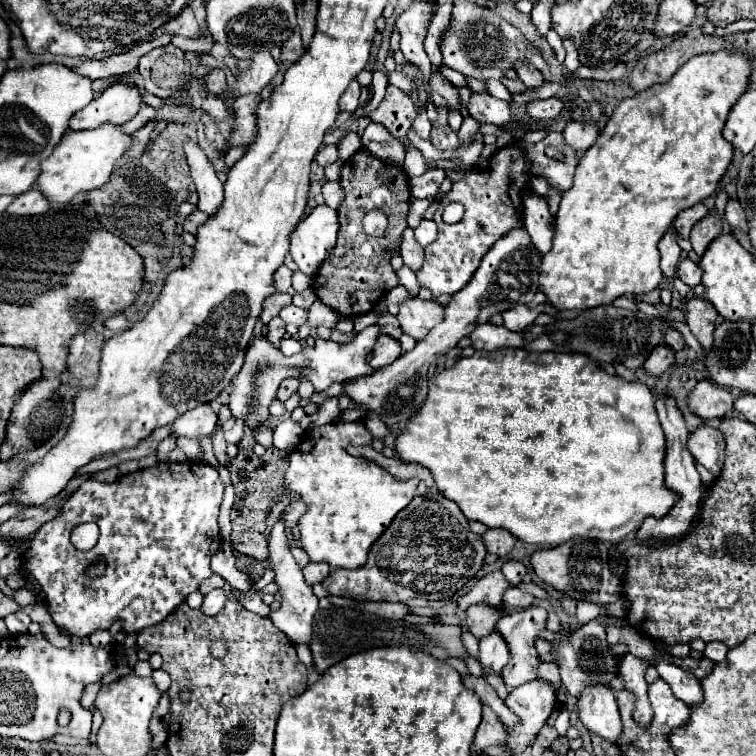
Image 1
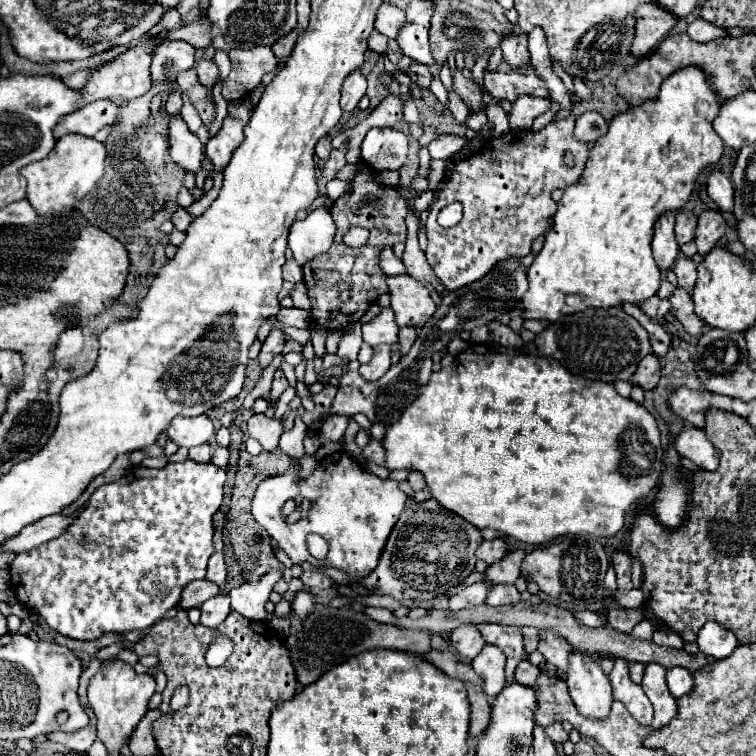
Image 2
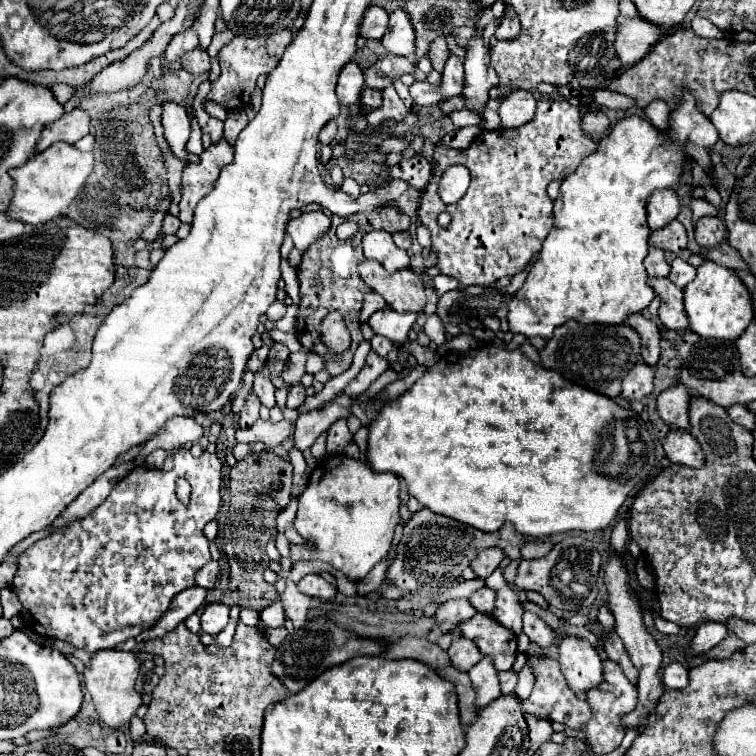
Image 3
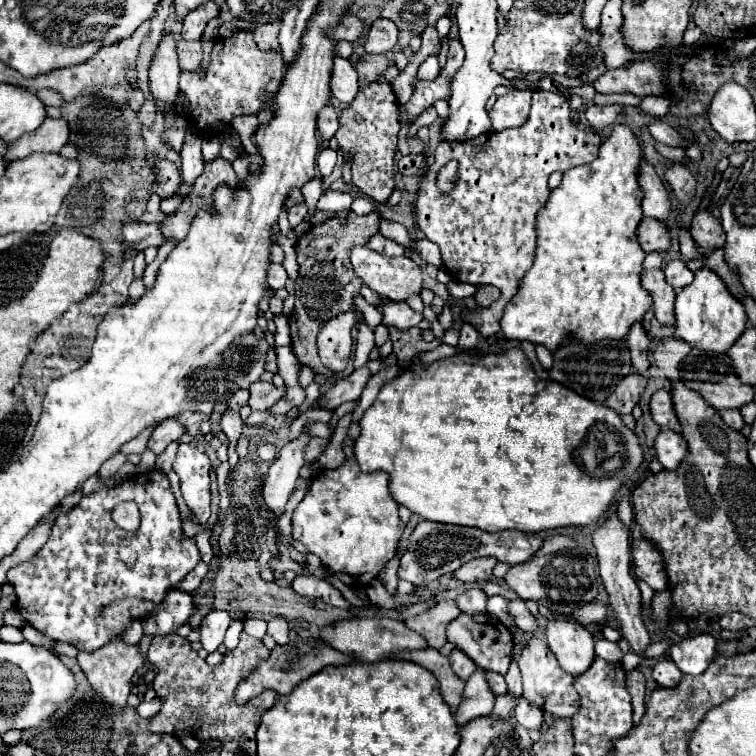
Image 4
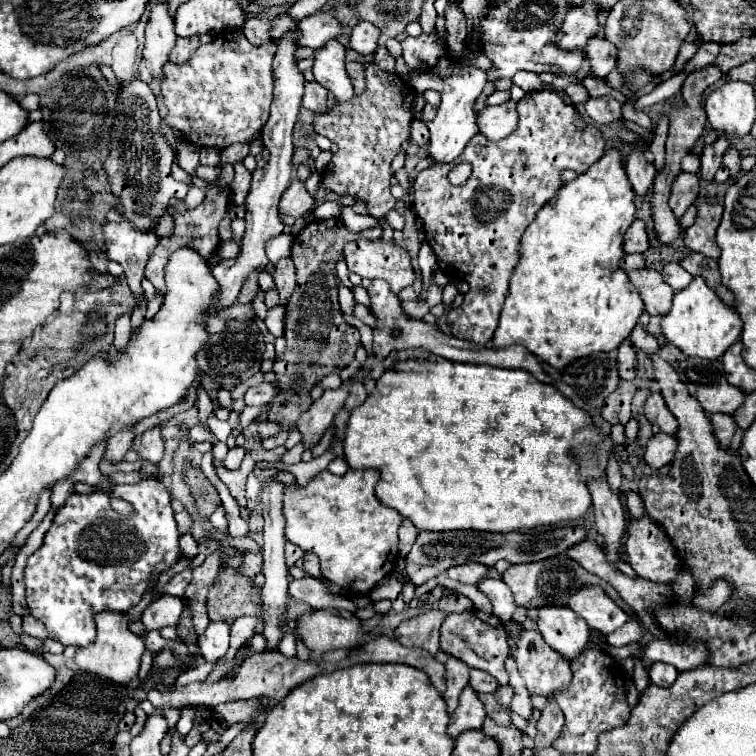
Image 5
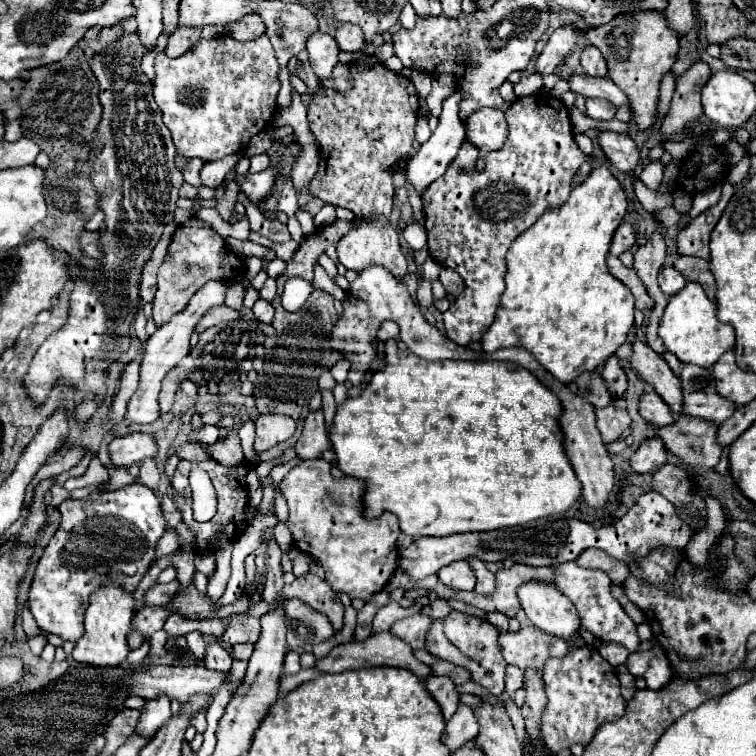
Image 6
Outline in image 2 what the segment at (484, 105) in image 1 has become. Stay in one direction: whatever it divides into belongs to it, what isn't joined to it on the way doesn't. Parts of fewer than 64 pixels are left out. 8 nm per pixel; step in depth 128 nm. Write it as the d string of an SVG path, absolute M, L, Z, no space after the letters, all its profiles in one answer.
M460 70L452 72L452 82L454 82L454 92L464 100L464 104L470 110L486 110L486 106L482 104L480 88L472 80L466 80Z

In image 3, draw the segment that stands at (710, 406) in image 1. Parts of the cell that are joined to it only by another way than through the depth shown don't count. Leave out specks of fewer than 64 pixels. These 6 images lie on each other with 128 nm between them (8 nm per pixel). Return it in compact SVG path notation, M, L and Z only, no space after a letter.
M686 386L666 388L658 396L658 414L668 426L688 430L690 428L688 402L690 402L690 394L688 394Z

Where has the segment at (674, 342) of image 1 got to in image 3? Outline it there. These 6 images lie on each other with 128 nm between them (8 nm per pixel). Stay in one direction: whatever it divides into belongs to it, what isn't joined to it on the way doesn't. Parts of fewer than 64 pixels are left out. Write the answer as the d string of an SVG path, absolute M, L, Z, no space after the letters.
M642 314L628 316L626 324L636 328L636 332L640 334L640 340L642 340L640 354L642 354L644 364L654 366L658 362L658 358L660 358L660 332L658 332L656 324L650 318L644 318Z

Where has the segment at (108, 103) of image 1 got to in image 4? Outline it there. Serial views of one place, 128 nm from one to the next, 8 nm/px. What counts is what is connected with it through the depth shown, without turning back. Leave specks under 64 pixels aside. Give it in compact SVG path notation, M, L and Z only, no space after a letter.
M46 118L36 132L28 132L20 136L20 140L16 140L12 146L8 146L8 152L4 154L4 158L10 162L16 158L26 158L32 152L60 152L68 136L70 136L70 130L64 120Z

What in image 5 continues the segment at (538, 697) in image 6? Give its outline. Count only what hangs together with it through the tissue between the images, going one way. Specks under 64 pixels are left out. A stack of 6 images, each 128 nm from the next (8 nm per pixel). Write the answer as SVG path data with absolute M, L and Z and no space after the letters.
M548 700L548 704L542 708L540 718L536 720L536 746L544 748L544 746L552 746L552 742L560 736L560 730L564 726L564 716L562 710L558 708L558 704L554 700Z

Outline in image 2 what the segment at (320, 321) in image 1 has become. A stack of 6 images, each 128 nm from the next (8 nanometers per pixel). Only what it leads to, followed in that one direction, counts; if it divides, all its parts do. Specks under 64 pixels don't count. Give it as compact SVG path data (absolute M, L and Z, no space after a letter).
M310 328L312 334L312 346L318 358L324 358L324 342L326 342L326 330L322 328Z

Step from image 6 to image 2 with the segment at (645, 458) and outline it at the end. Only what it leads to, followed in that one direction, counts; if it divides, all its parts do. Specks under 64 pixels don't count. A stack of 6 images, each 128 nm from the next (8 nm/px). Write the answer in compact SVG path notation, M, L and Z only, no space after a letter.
M686 426L674 438L674 448L682 458L692 460L702 470L716 470L718 468L718 458L720 456L716 452L716 448L708 442L702 428Z

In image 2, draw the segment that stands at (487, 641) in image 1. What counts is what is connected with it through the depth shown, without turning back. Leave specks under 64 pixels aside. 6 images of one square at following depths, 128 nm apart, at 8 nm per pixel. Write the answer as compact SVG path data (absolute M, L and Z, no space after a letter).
M484 646L482 652L472 660L474 672L484 680L482 690L490 698L498 696L502 692L502 688L506 686L504 664L506 664L506 658L500 652L500 648L496 648L496 646Z

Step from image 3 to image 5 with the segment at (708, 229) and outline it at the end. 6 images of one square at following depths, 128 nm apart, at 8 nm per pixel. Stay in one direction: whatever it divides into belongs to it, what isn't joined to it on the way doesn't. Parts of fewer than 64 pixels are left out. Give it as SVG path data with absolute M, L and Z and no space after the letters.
M694 200L694 206L698 210L698 216L696 216L694 224L684 230L684 244L692 252L700 252L708 258L718 260L720 248L714 242L714 234L720 224L724 206L708 204L708 202L700 202L700 200Z

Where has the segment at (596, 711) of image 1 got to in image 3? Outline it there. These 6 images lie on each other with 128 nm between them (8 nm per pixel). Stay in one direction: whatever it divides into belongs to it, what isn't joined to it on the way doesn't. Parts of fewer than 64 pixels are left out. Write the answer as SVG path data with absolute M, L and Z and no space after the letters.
M558 636L558 662L560 670L580 698L602 682L602 660L592 644L576 636Z

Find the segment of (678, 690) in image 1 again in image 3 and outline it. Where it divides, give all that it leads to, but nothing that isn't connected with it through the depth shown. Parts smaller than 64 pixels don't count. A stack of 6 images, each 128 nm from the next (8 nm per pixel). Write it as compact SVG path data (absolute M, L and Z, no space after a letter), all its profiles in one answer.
M670 662L664 666L662 670L662 684L668 690L680 690L688 684L688 670L678 664L678 662Z

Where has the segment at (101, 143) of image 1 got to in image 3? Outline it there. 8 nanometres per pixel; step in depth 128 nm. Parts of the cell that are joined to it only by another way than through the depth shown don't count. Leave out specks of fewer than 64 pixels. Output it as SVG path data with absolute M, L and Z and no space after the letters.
M64 142L52 144L50 148L32 156L32 160L10 172L14 188L12 188L12 200L6 208L8 218L14 218L24 224L44 224L60 216L60 212L68 208L68 204L76 198L92 168L94 168L94 156L90 152L80 152L72 144Z

